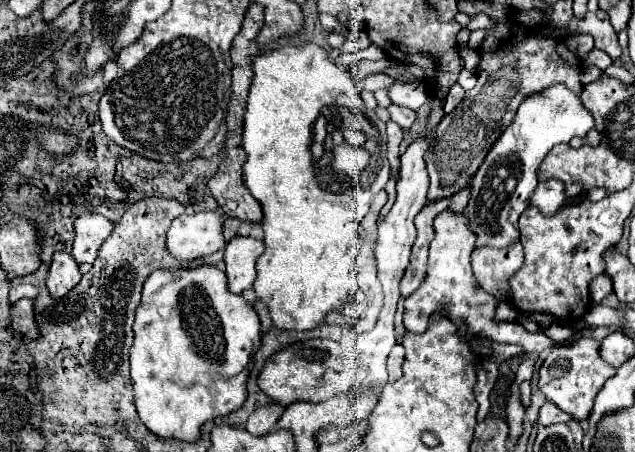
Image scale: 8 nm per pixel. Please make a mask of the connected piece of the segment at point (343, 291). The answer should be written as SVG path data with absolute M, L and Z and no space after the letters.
M302 44L302 46L284 46L284 48L278 48L278 50L270 50L270 52L262 52L260 56L254 58L254 78L252 78L252 84L250 84L250 94L248 94L248 106L246 106L246 114L244 114L244 150L248 152L248 160L244 164L244 186L248 188L248 192L260 202L262 206L262 228L264 228L264 244L266 244L266 250L264 254L260 256L260 260L256 262L256 280L254 280L254 294L256 294L256 300L260 300L266 310L270 312L270 318L272 318L272 326L278 328L278 330L294 330L294 332L304 332L304 330L314 330L318 326L322 326L326 322L326 316L334 310L340 310L348 300L350 296L360 288L360 280L362 281L362 274L360 268L362 268L361 258L365 258L365 264L367 264L368 256L367 251L364 248L364 241L366 237L366 231L361 226L362 218L366 216L368 212L368 206L372 202L372 196L384 188L390 179L390 166L386 157L381 157L379 161L379 169L376 172L376 178L371 184L368 190L348 190L348 192L342 192L342 190L326 190L326 186L320 186L316 184L316 174L312 170L312 154L308 152L310 144L312 144L312 124L316 122L316 116L320 116L320 112L328 106L346 106L346 108L360 108L360 114L364 114L370 122L380 122L374 114L374 110L368 110L360 98L360 91L356 87L356 82L350 78L348 70L346 68L338 68L330 58L328 58L328 52L322 50L320 46L316 44Z

